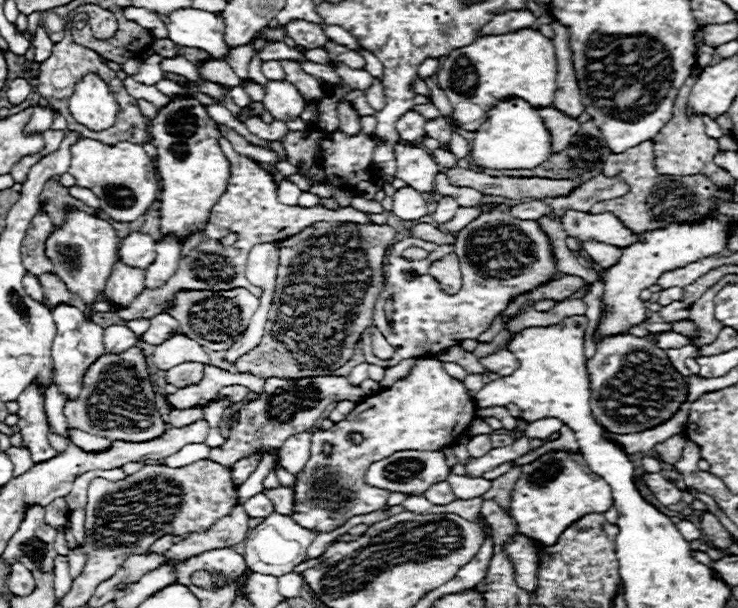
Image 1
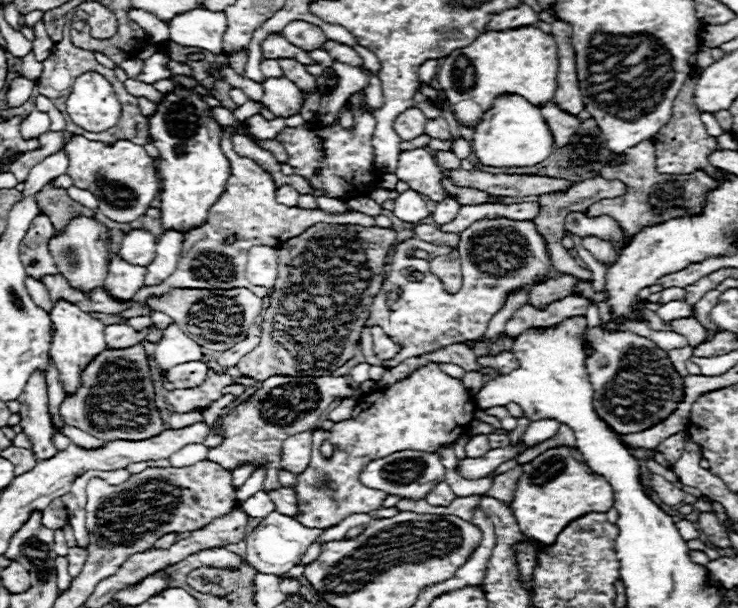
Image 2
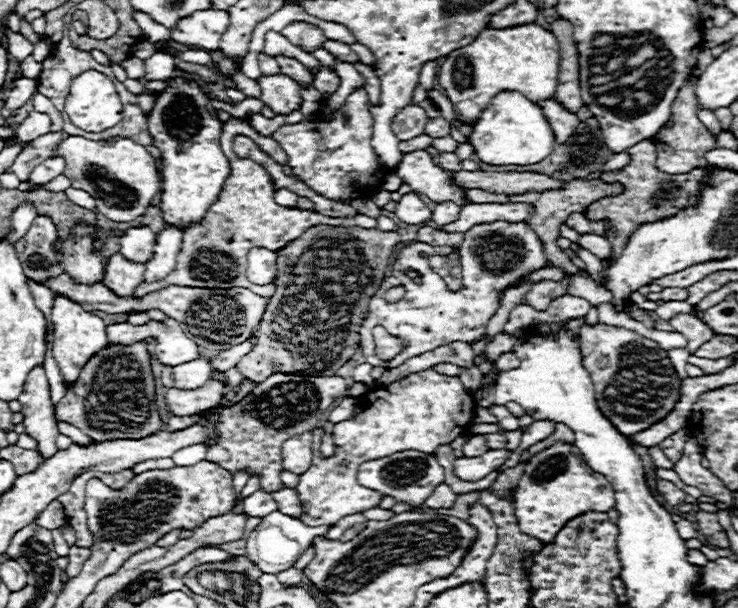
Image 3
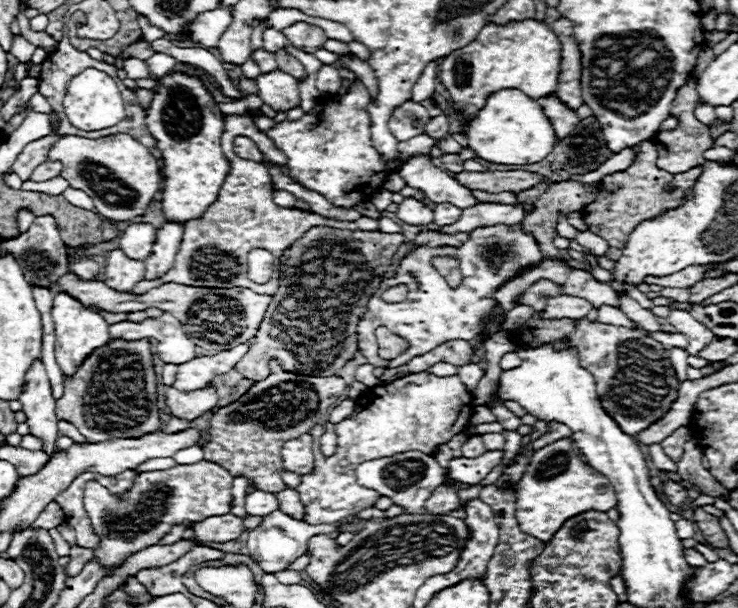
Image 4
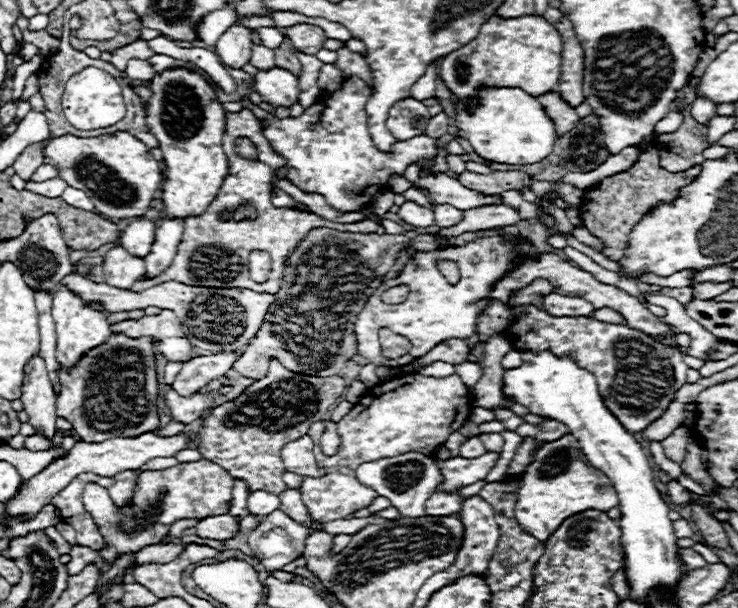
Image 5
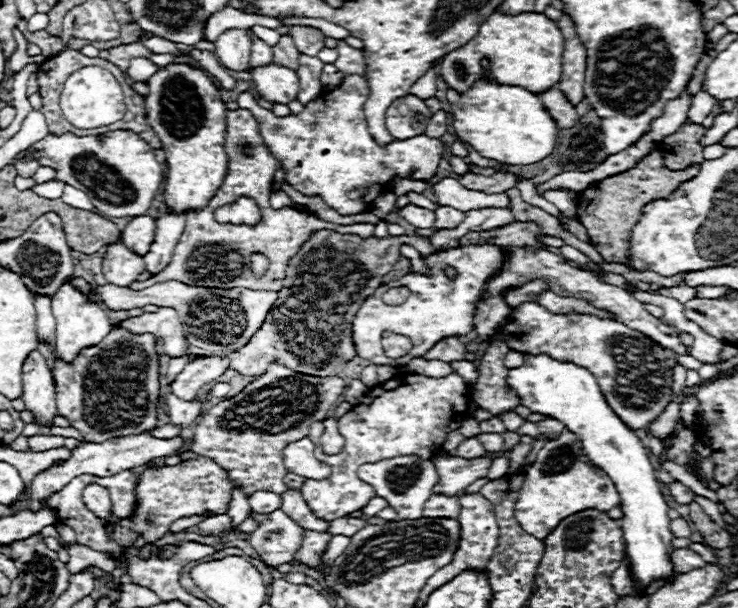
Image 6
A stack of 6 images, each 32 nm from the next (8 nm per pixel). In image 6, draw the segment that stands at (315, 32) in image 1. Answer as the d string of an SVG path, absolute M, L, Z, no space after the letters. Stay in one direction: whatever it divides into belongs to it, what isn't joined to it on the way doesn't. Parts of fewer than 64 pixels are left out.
M292 26L288 30L288 34L292 36L298 52L302 54L308 54L308 56L316 56L322 48L324 48L324 42L322 42L322 32L318 28L306 28L306 26Z

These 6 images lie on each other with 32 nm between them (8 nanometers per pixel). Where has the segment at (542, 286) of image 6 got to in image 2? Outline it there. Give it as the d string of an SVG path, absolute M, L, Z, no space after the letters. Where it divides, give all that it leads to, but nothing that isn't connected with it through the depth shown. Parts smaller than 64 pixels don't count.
M562 274L556 280L546 280L542 284L536 284L530 290L530 294L528 294L528 302L538 308L542 304L548 304L548 302L554 302L554 300L566 298L566 296L570 296L574 292L576 284L578 284L578 278L576 276Z

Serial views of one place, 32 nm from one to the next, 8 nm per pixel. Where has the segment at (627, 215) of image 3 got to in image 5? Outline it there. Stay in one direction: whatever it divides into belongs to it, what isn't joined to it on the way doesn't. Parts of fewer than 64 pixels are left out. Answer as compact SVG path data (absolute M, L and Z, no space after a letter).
M648 146L640 158L634 162L632 168L628 168L626 172L618 172L614 176L604 178L594 192L590 192L590 202L582 204L580 208L580 216L582 222L586 224L588 232L594 234L596 238L600 238L606 248L602 250L602 254L614 262L618 262L624 256L626 244L628 244L628 234L632 232L632 228L650 212L650 208L666 202L674 202L680 194L680 188L688 186L698 174L700 174L700 166L694 166L686 172L666 172L664 168L658 166L658 152L654 146Z

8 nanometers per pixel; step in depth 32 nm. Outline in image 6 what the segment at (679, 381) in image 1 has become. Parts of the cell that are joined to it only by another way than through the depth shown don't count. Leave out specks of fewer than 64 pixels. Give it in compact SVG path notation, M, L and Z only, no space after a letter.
M536 302L518 306L510 318L500 334L496 334L498 340L504 340L516 352L546 352L556 360L574 360L574 364L588 368L596 376L608 406L628 428L646 428L672 400L672 368L662 358L662 346L642 332L590 314L552 314Z

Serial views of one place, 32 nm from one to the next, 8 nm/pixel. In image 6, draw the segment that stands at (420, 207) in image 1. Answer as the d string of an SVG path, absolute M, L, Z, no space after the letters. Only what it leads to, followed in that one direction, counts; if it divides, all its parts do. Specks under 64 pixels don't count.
M406 204L404 208L398 210L398 214L412 226L416 228L432 228L434 226L434 212L432 210L426 210L426 208L420 208L416 204Z

